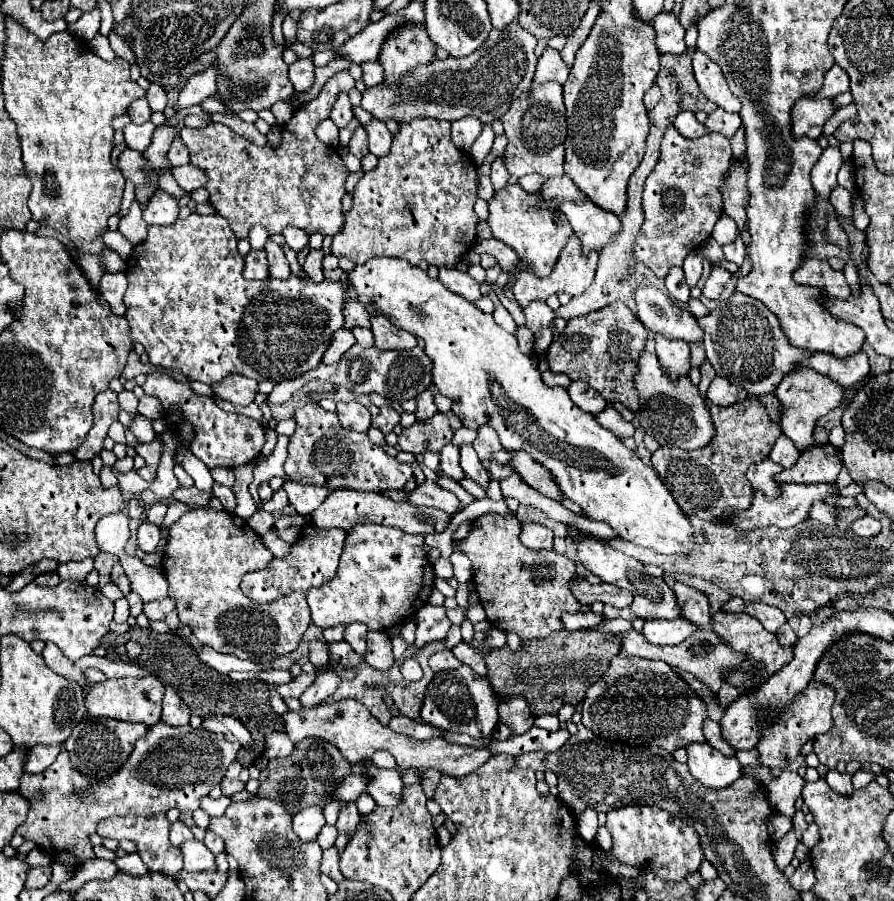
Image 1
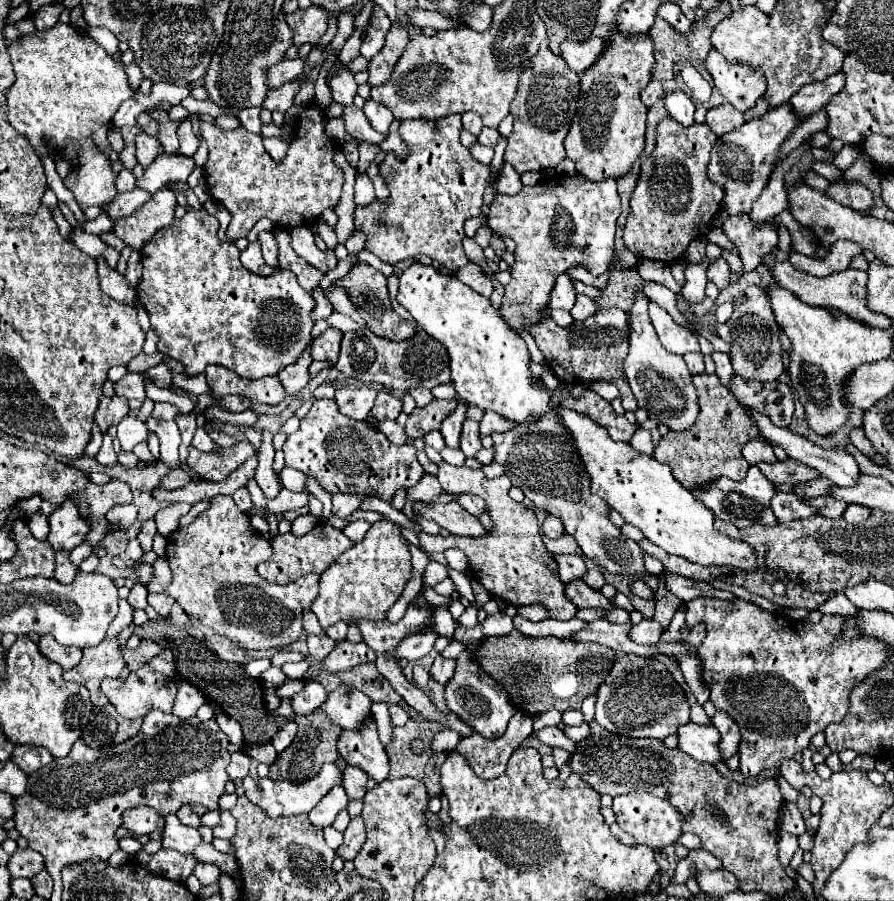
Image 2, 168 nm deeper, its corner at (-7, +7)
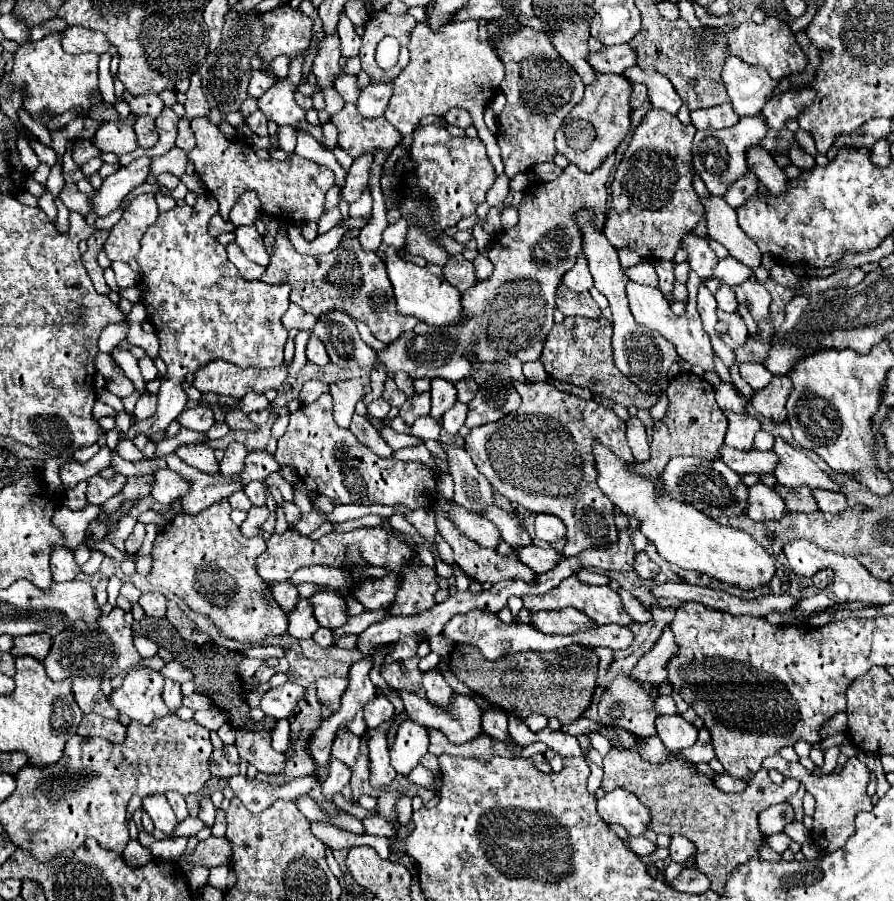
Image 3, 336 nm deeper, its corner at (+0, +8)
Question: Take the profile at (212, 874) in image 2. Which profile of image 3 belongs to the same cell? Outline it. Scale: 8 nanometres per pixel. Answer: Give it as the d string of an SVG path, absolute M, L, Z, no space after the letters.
M209 837L205 841L199 841L195 847L195 853L189 857L189 861L199 867L215 867L215 865L227 865L231 859L231 843L225 837Z

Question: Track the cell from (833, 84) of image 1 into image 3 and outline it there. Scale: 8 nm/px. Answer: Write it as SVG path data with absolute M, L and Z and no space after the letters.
M803 89L799 93L797 91L785 91L785 93L771 97L769 103L765 103L761 113L765 117L767 127L781 129L781 127L785 127L785 121L789 117L795 117L799 111L803 111L813 99L815 99L815 93L811 89Z

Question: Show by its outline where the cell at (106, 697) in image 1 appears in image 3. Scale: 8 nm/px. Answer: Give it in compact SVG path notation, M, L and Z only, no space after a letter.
M139 667L125 675L123 685L113 691L109 701L117 707L119 713L127 715L129 719L137 719L145 725L151 725L155 719L161 719L169 713L161 699L161 687L161 673L147 667Z

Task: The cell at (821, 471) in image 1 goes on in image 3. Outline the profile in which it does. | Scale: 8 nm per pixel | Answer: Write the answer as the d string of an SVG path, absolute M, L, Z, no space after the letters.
M723 445L719 449L719 459L731 467L733 471L737 471L739 475L745 473L773 473L775 465L777 465L777 455L773 455L773 451L737 451L733 447Z

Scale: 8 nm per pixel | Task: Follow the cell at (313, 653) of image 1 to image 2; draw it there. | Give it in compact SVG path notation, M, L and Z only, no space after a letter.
M308 612L308 616L304 618L304 630L306 630L308 634L314 634L314 636L324 636L324 634L326 634L326 630L318 624L314 612Z

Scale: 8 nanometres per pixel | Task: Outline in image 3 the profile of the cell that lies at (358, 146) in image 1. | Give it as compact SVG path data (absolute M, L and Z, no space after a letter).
M365 155L365 159L355 159L351 171L347 173L345 185L341 189L341 199L345 199L347 203L353 203L355 199L361 197L361 191L367 187L369 183L369 169L371 169L373 159L369 159L369 155Z

